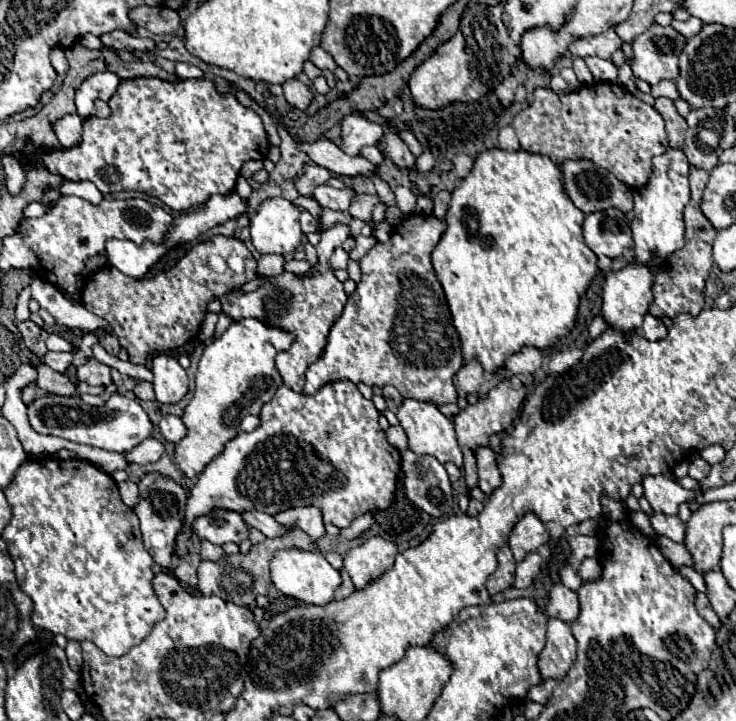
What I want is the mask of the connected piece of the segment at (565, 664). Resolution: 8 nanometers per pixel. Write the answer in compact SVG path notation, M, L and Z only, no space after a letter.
M558 618L548 620L546 646L540 652L538 668L542 680L562 680L576 660L576 638L570 626Z

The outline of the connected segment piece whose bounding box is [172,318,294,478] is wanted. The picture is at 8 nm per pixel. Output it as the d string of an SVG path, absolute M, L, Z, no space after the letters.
M248 318L232 322L228 330L204 350L196 372L194 398L182 414L188 434L176 444L172 454L174 466L186 478L196 478L216 456L220 456L226 442L236 438L240 420L246 414L258 414L274 396L276 388L282 384L274 366L274 356L278 350L290 348L292 340L292 334L268 328L260 320Z

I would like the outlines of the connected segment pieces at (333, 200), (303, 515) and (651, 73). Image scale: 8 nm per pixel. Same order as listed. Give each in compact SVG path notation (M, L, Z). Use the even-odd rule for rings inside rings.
M322 184L314 190L314 198L324 206L324 208L330 208L330 210L338 210L338 212L346 212L348 206L352 204L356 192L352 188L342 188L342 190L336 190L328 184Z
M304 506L304 508L288 508L280 514L274 516L280 524L286 528L300 528L304 530L312 540L320 540L324 536L324 522L322 514L314 506Z
M654 24L644 34L636 36L632 42L634 58L630 60L630 66L632 66L634 76L640 80L646 80L650 86L658 84L660 80L674 80L678 76L678 56L680 56L680 50L684 48L684 44L686 44L686 38L680 36L672 26L662 28L658 24Z

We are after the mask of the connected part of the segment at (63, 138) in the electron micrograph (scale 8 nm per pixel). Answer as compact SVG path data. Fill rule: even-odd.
M68 114L60 120L56 120L52 126L54 126L56 138L60 140L60 144L64 148L76 146L82 138L82 118L78 114Z

